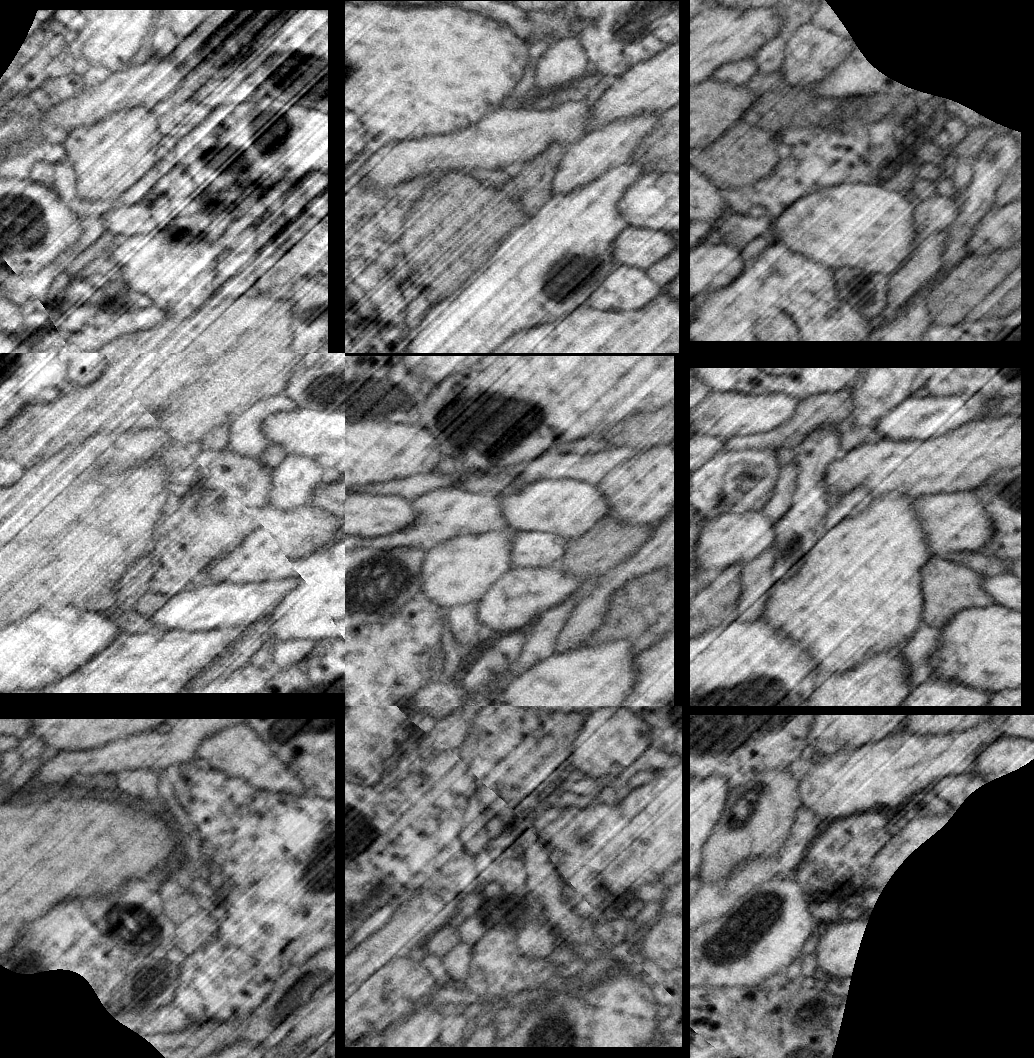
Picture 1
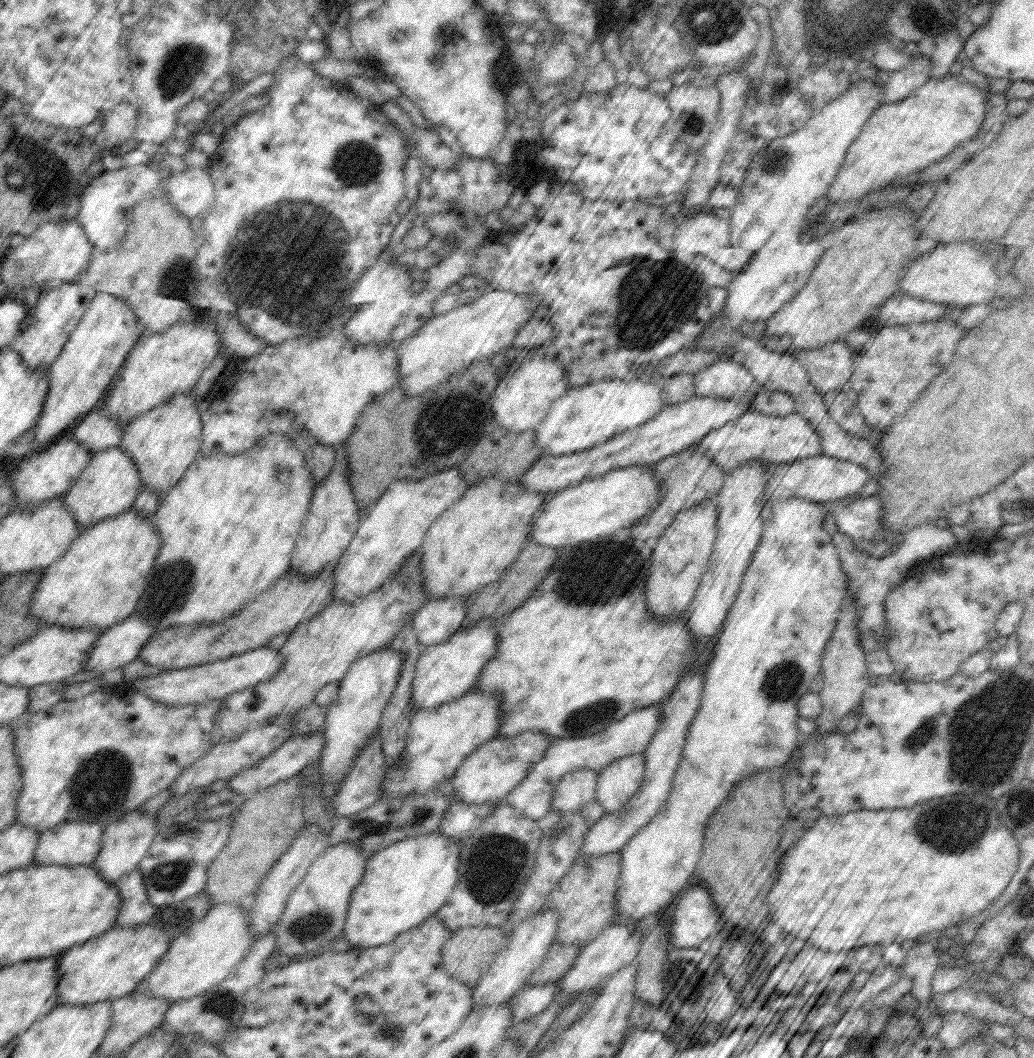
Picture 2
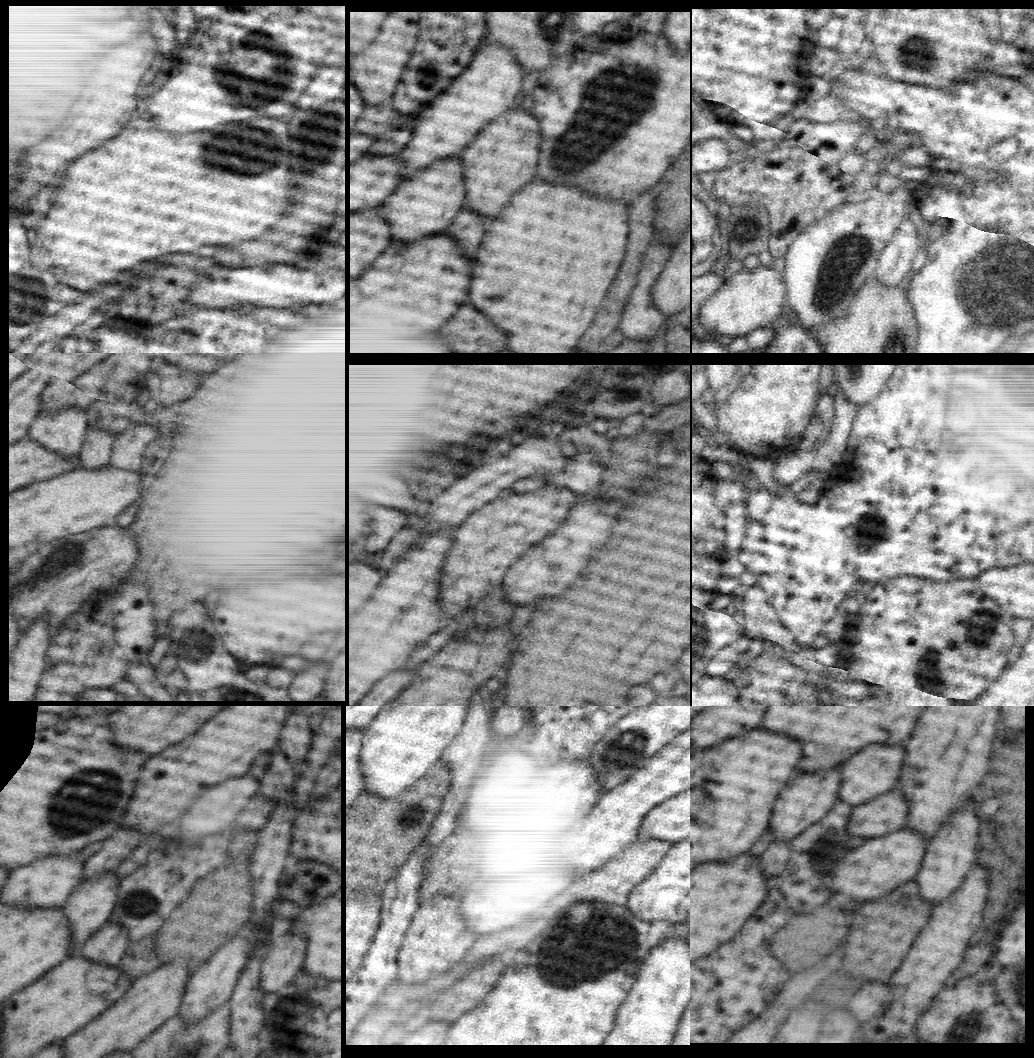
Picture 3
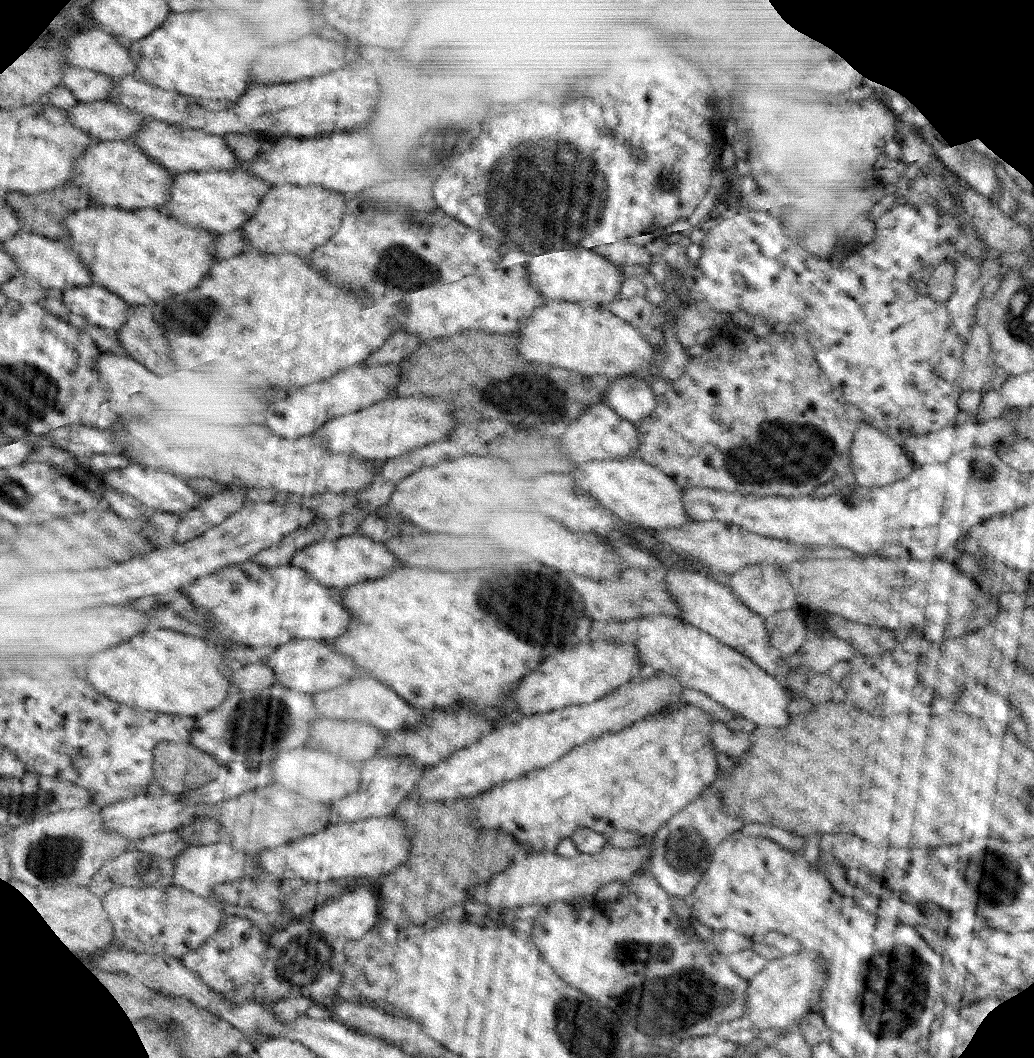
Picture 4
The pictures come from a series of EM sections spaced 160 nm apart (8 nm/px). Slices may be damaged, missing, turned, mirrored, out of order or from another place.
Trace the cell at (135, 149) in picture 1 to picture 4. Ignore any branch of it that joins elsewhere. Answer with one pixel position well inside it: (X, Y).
(789, 988)

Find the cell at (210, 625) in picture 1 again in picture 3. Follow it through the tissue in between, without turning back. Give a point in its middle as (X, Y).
(685, 762)

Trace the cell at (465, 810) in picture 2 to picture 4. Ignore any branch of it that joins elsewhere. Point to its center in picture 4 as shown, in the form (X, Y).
(258, 675)

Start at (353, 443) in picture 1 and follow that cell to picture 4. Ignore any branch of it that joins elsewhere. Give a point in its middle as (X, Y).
(727, 678)

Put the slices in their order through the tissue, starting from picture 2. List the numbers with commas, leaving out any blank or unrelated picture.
2, 4, 3, 1

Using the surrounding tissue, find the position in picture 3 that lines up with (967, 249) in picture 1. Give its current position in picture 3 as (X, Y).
(217, 973)

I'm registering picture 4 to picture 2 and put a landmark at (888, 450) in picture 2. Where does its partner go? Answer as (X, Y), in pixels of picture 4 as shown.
(834, 732)

